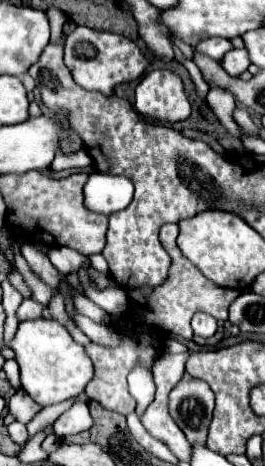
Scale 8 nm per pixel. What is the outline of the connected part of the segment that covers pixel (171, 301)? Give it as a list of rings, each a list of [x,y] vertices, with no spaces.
[[[167,223],[167,225],[161,227],[159,239],[161,239],[165,251],[171,255],[173,263],[171,263],[167,281],[163,285],[159,285],[159,287],[153,289],[151,299],[149,299],[149,311],[145,311],[141,315],[143,315],[143,321],[149,327],[155,327],[155,329],[161,329],[161,331],[171,331],[175,335],[181,335],[185,339],[191,339],[189,321],[191,321],[193,313],[205,311],[205,313],[213,315],[215,319],[223,319],[225,321],[227,319],[227,309],[229,309],[231,301],[239,295],[239,291],[219,287],[213,281],[209,281],[207,277],[203,277],[201,271],[179,251],[179,247],[175,243],[177,235],[179,235],[179,225],[177,223]]]

